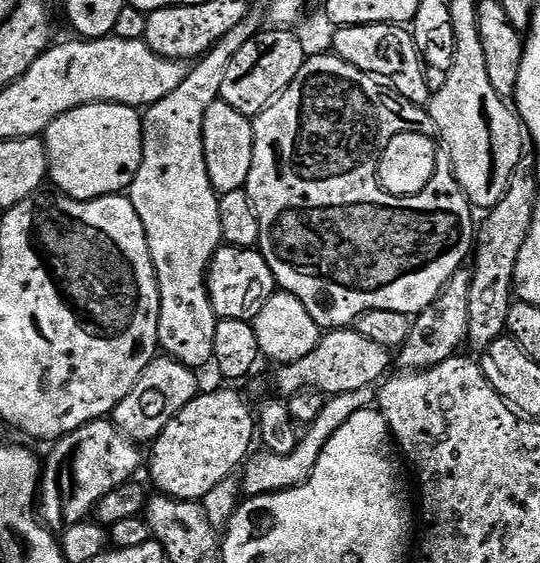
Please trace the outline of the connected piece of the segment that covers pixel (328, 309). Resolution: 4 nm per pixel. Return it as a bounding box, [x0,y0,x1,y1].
[245,55,475,331]

